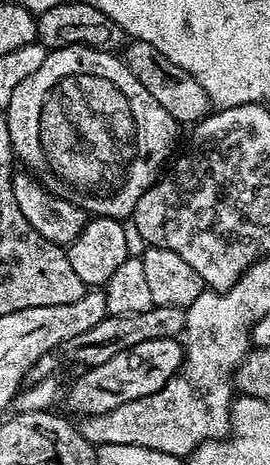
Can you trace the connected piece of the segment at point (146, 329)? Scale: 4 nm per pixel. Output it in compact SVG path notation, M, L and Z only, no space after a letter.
M155 306L127 316L107 316L92 326L92 330L84 330L84 334L76 334L76 338L68 338L60 349L63 361L71 360L74 364L83 364L83 369L89 370L108 362L120 350L128 350L128 346L140 346L140 342L148 342L152 338L181 337L186 330L186 309L176 306Z

